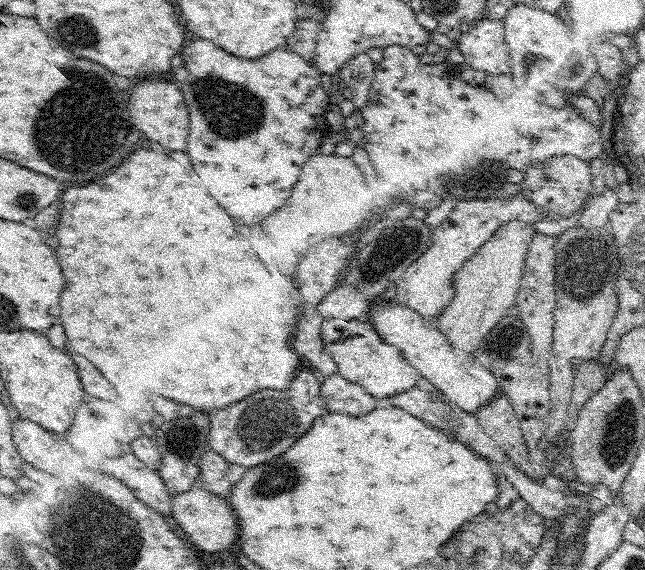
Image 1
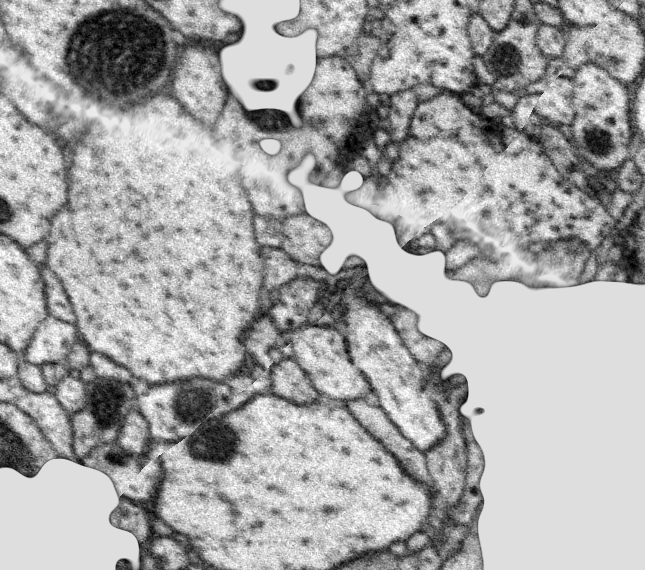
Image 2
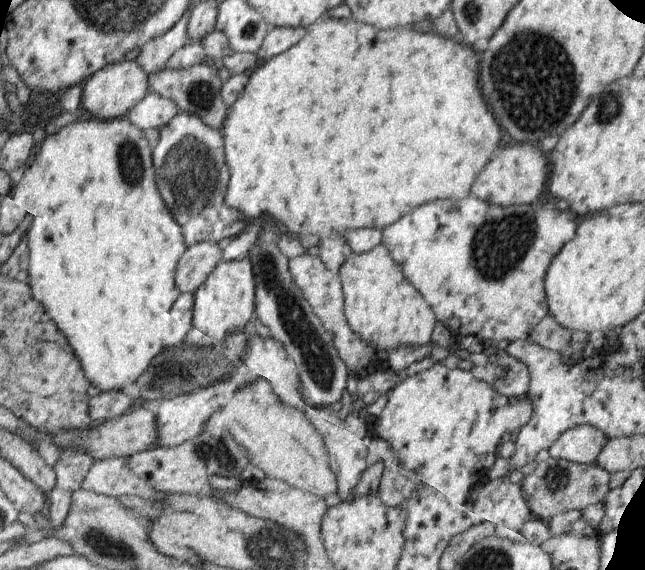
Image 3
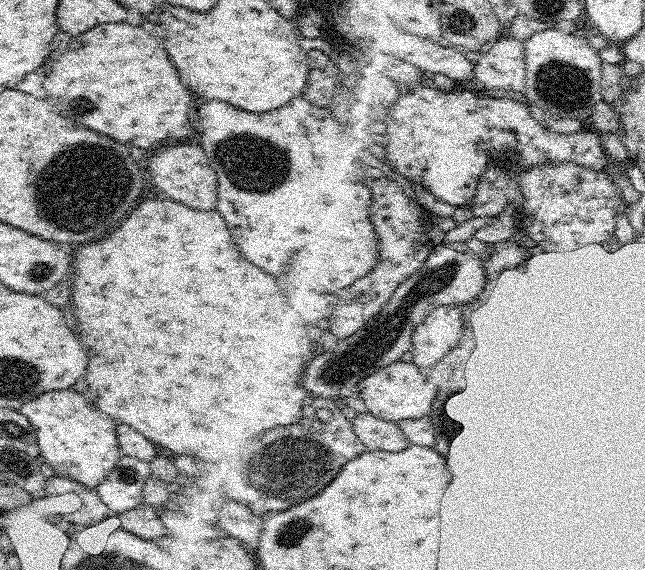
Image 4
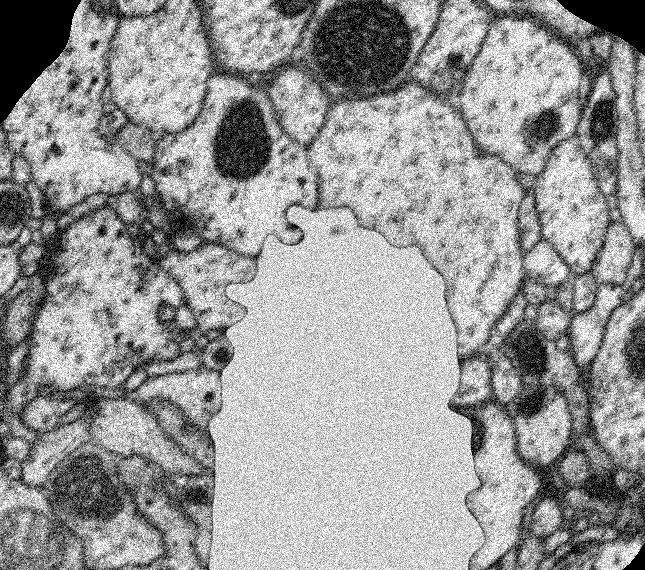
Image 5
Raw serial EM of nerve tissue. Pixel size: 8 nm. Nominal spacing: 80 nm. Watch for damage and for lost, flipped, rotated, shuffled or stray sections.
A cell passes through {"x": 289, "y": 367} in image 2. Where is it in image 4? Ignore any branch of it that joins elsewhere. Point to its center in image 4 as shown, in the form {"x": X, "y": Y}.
{"x": 375, "y": 434}

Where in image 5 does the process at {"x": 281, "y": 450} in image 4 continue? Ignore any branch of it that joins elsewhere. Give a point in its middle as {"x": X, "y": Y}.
{"x": 467, "y": 384}

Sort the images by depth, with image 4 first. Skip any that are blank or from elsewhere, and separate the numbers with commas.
4, 3, 1, 2, 5

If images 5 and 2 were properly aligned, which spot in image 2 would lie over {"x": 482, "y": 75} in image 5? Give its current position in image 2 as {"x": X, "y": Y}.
{"x": 33, "y": 138}

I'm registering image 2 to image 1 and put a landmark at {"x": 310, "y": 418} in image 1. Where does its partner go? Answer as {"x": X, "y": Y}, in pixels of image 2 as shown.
{"x": 256, "y": 397}

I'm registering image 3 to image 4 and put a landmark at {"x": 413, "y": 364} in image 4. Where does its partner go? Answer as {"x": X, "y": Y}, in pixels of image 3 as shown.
{"x": 246, "y": 324}

